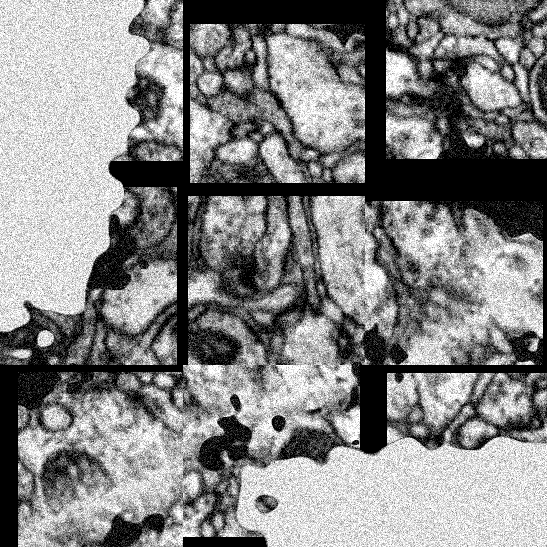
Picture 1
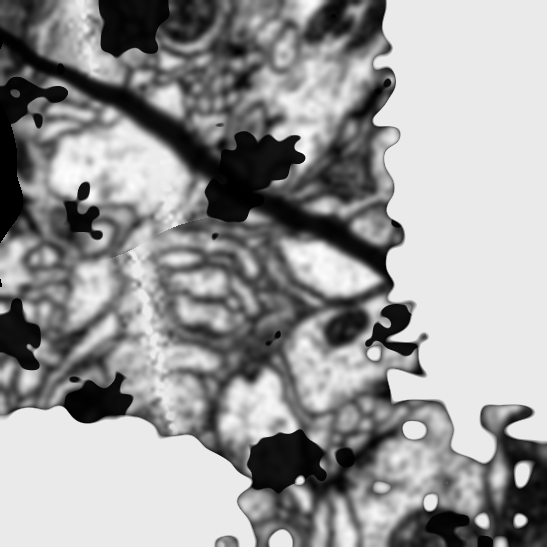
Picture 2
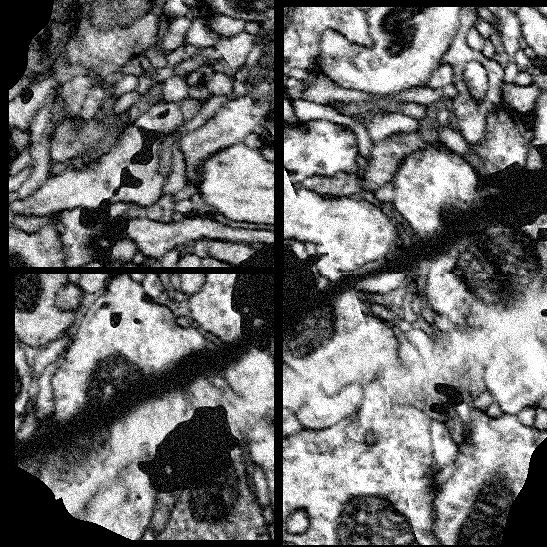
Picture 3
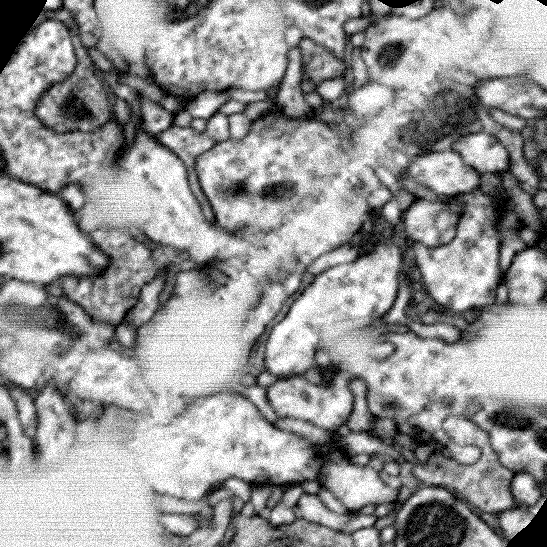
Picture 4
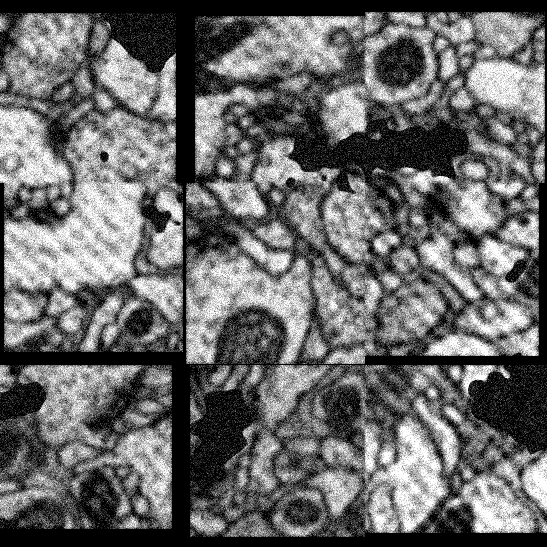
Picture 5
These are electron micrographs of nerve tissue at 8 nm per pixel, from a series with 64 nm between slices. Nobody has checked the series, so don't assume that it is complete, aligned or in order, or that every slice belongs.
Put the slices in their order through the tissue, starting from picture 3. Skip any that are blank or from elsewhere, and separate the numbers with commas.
3, 1, 4, 2, 5

